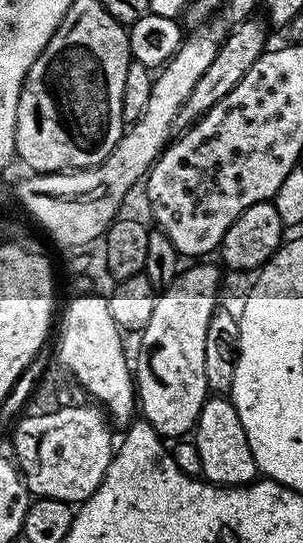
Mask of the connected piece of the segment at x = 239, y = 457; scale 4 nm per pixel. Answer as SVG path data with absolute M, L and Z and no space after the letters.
M223 395L208 396L201 407L199 421L193 430L197 452L201 454L202 476L213 485L250 485L256 480L259 468L253 459L245 427L241 427L241 415L237 415L235 404Z

